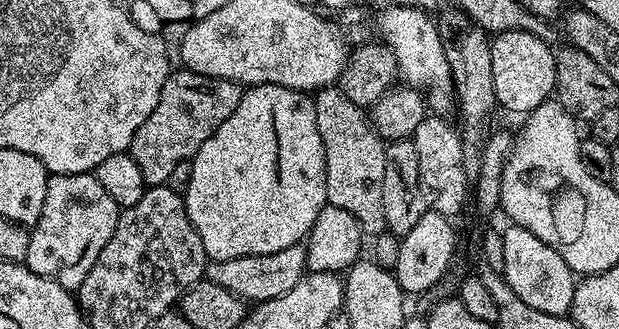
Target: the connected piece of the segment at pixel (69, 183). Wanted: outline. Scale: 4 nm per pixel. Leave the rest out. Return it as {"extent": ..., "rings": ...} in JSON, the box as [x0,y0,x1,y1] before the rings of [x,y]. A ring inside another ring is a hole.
{"extent":[27,173,120,289],"rings":[[[92,173],[52,175],[47,182],[41,218],[37,218],[30,229],[27,269],[57,282],[62,288],[79,289],[81,282],[85,282],[85,274],[93,270],[97,254],[101,254],[105,242],[113,238],[120,211],[119,204],[109,198],[109,193]]]}

